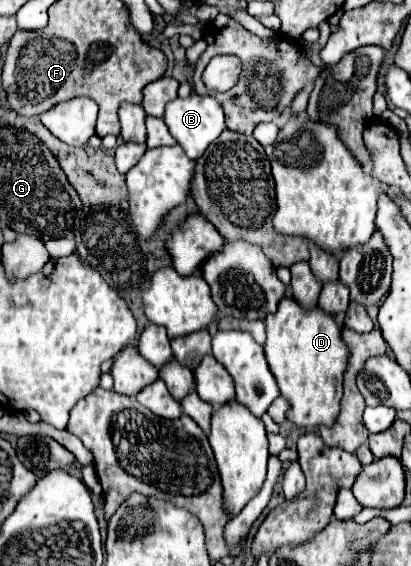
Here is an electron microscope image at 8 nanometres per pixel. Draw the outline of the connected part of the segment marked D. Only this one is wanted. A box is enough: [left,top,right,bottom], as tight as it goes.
[264,280,350,426]

